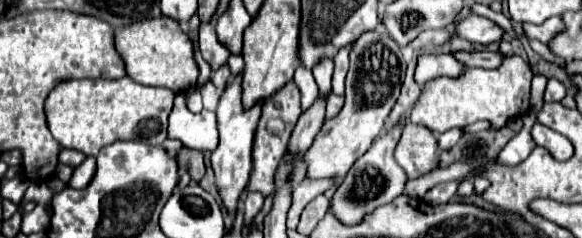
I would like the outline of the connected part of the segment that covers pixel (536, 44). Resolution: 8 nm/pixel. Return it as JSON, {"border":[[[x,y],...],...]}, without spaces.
{"border":[[[529,40],[529,43],[531,48],[548,62],[555,64],[560,68],[565,67],[566,61],[560,57],[557,57],[556,55],[553,55],[553,53],[549,51],[549,48],[545,47],[545,44],[542,44],[537,40]]]}

